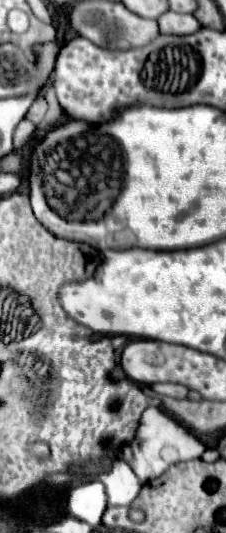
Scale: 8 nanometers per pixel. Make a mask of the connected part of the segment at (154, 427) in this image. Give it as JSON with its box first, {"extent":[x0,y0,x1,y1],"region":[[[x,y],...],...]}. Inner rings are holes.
{"extent":[131,407,205,483],"region":[[[149,407],[143,417],[141,417],[141,425],[137,429],[137,435],[133,439],[133,447],[143,455],[143,457],[131,457],[131,469],[133,473],[139,477],[139,481],[149,483],[151,479],[157,479],[159,475],[163,475],[171,465],[179,463],[179,461],[189,461],[195,457],[201,457],[201,453],[205,451],[205,445],[191,435],[185,427],[181,427],[177,421],[173,421],[171,417],[167,417],[161,409],[157,407]]]}

